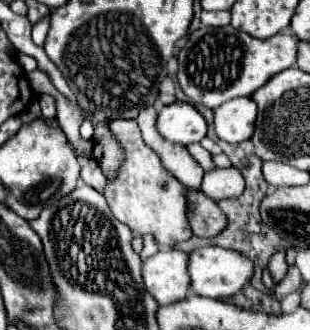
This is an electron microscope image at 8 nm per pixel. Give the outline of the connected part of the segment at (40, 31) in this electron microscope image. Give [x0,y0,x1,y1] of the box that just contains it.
[32,16,50,46]

